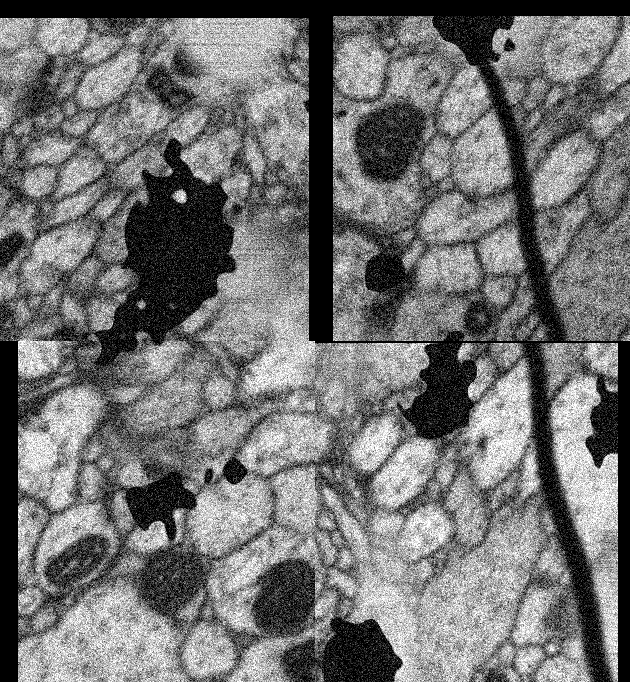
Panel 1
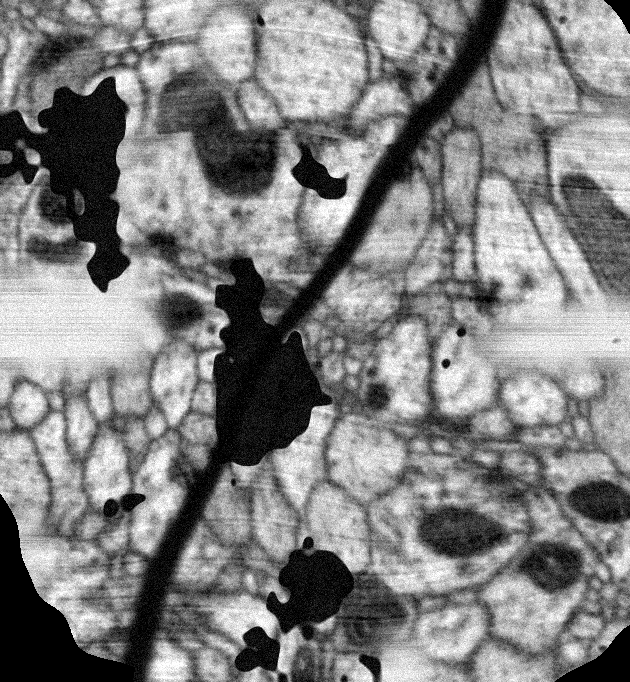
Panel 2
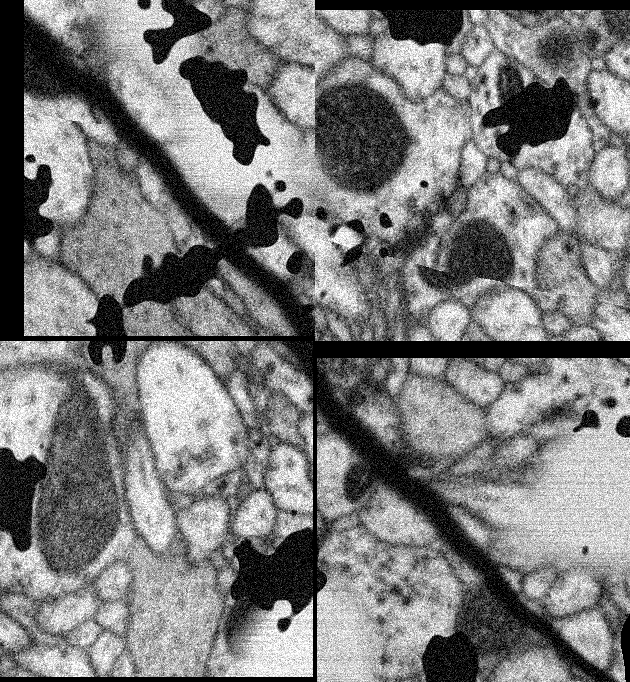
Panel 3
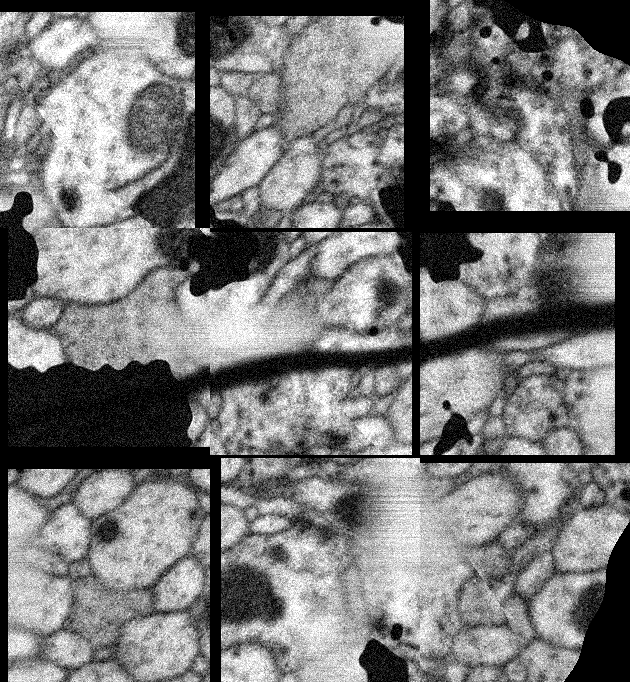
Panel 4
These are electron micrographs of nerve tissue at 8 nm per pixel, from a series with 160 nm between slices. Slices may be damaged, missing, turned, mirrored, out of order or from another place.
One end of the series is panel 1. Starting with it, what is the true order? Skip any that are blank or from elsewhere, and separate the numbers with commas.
1, 2, 3, 4

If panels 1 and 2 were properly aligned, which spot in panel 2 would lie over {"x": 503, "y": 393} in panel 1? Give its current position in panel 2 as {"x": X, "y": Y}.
{"x": 491, "y": 207}

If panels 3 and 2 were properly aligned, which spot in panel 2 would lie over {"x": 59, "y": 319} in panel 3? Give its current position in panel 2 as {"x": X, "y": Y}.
{"x": 528, "y": 104}

